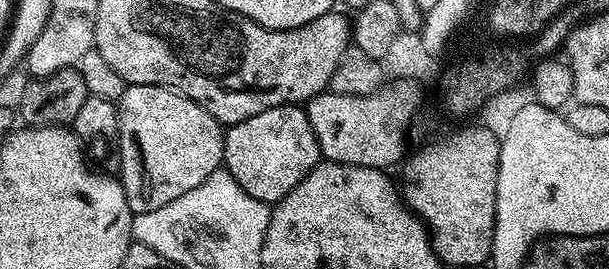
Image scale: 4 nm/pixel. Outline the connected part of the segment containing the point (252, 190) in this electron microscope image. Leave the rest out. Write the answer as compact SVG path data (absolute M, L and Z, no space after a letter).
M280 104L274 108L264 108L259 114L238 124L228 125L225 133L225 159L223 167L259 202L270 206L277 204L322 159L321 147L311 130L304 107L296 104Z

